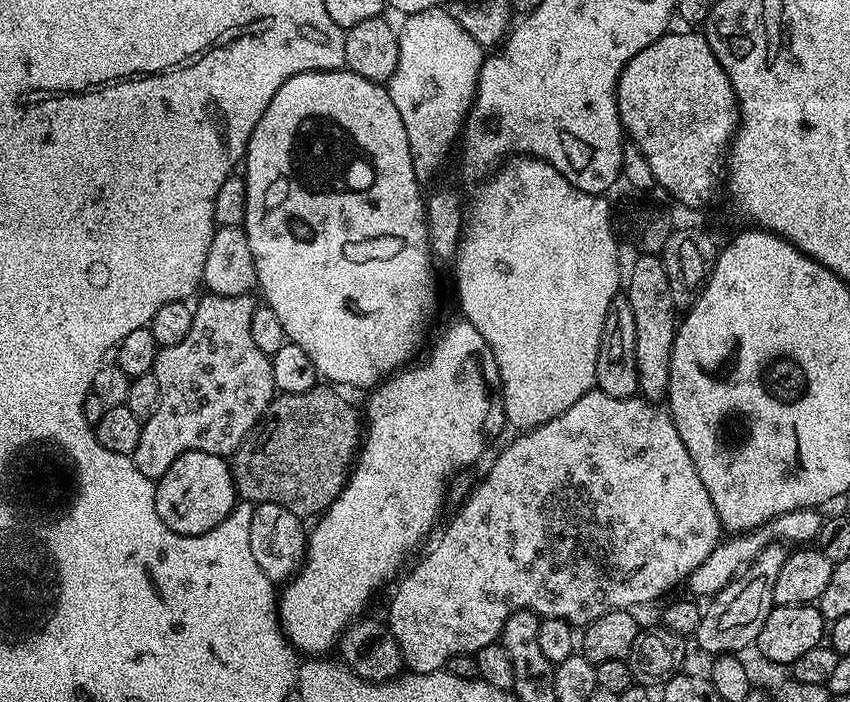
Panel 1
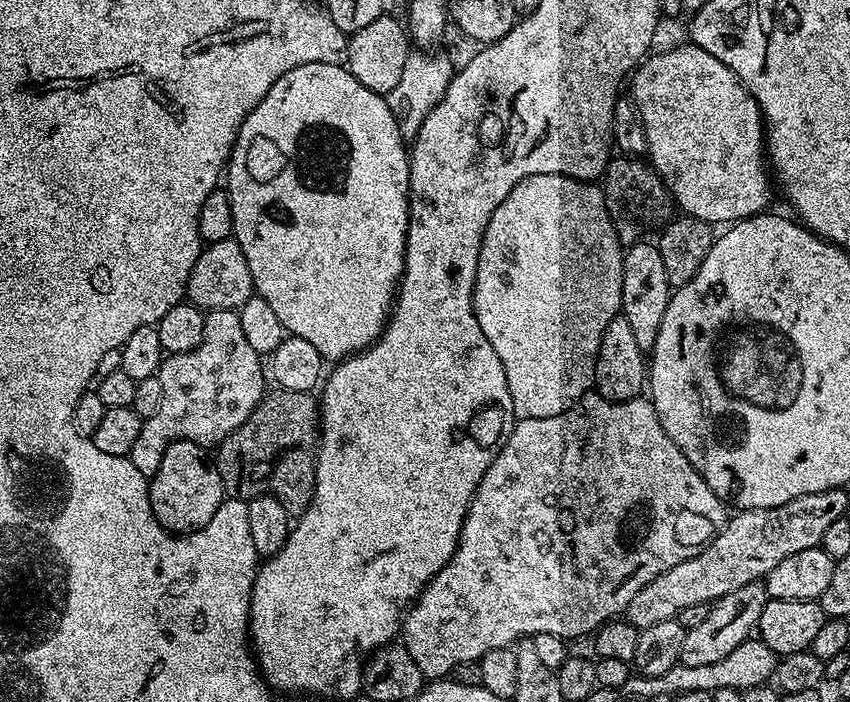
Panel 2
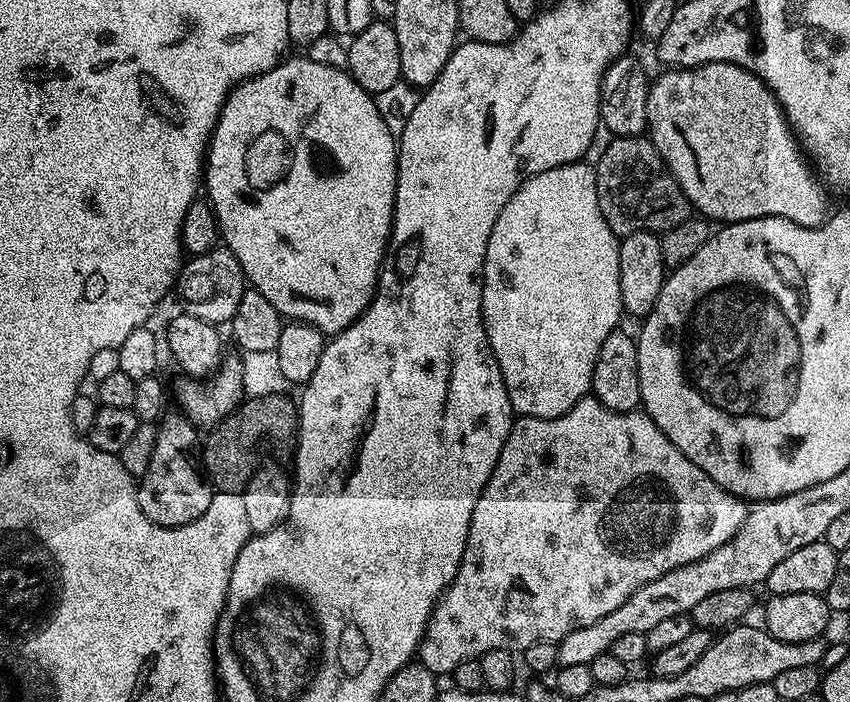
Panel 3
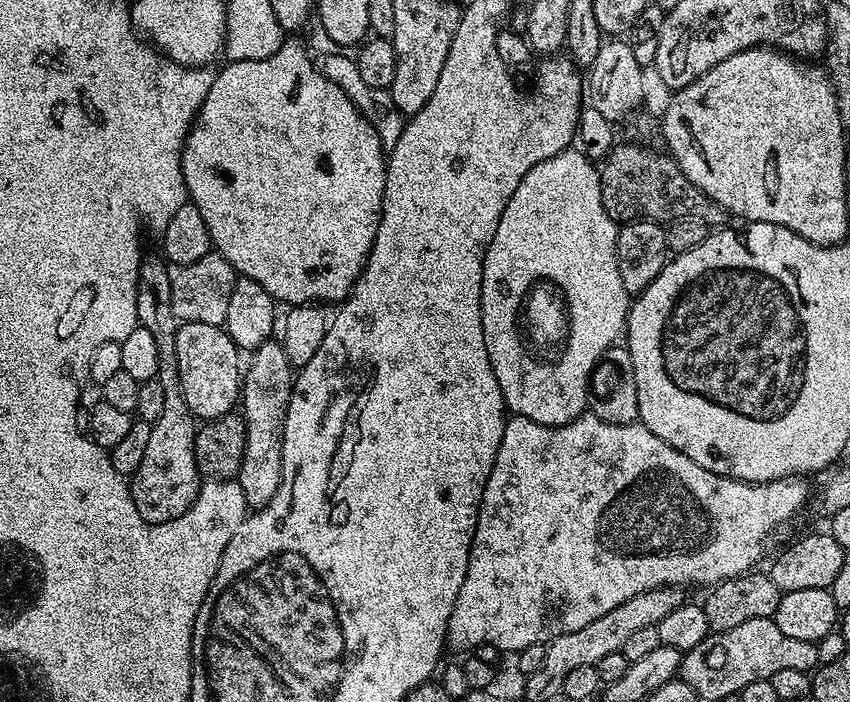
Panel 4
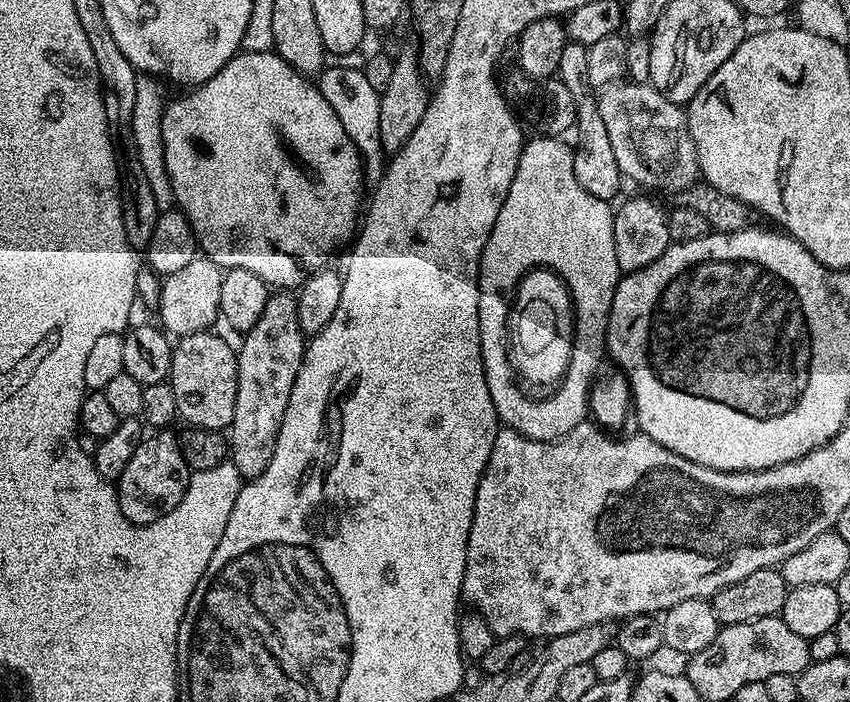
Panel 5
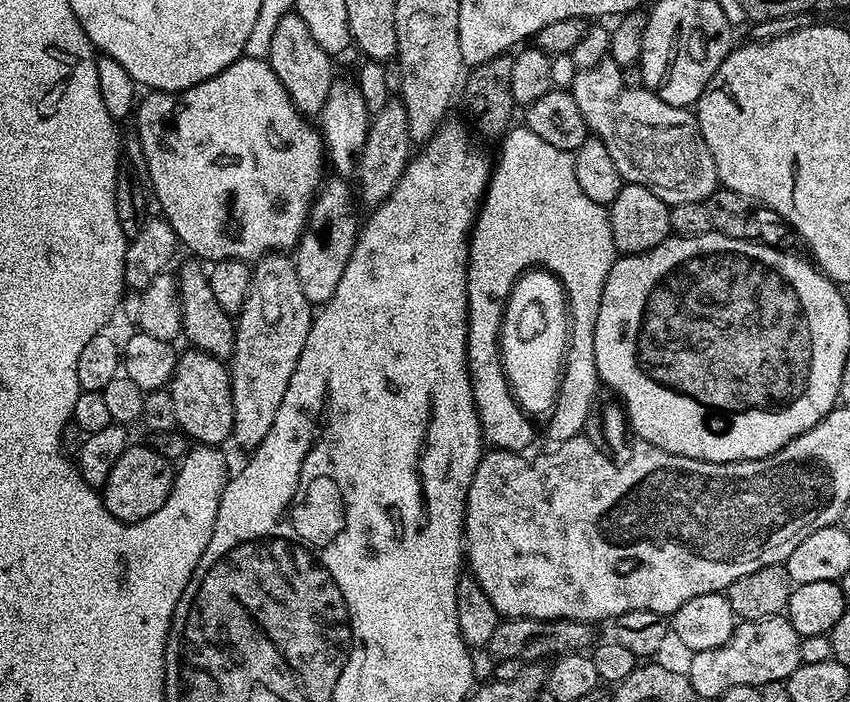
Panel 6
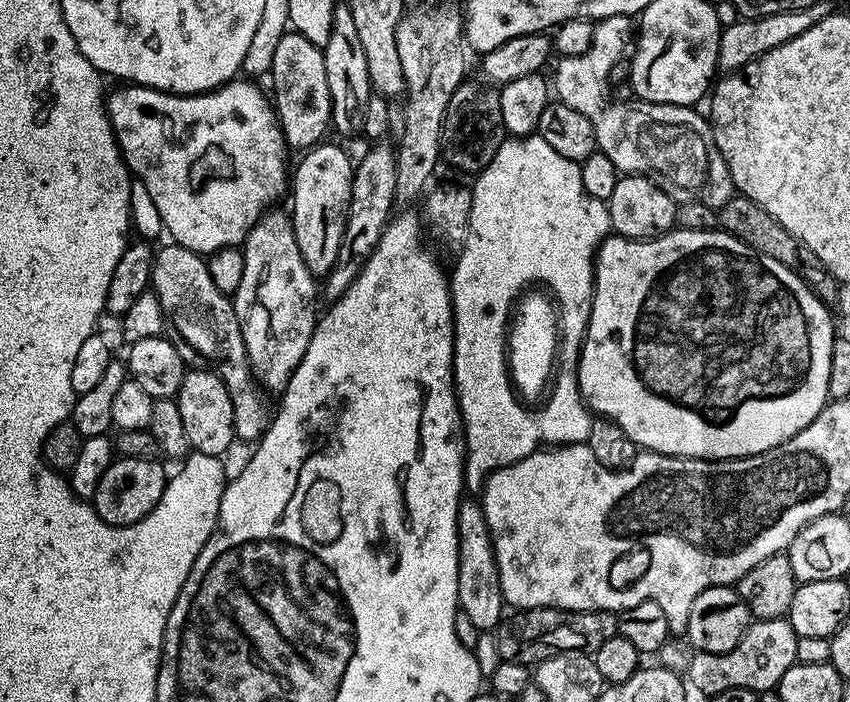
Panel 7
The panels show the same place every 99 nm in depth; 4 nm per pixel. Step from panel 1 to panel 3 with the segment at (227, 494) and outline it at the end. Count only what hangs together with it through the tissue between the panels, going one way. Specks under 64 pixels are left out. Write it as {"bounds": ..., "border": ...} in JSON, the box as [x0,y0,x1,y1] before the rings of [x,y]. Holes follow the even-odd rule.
{"bounds":[136,411,214,528],"border":[[[169,411],[156,424],[150,466],[146,466],[146,474],[139,477],[136,490],[138,506],[142,514],[150,518],[150,522],[163,528],[187,528],[190,522],[206,514],[214,489],[204,474],[201,444],[202,436],[197,425],[193,424],[183,411]]]}

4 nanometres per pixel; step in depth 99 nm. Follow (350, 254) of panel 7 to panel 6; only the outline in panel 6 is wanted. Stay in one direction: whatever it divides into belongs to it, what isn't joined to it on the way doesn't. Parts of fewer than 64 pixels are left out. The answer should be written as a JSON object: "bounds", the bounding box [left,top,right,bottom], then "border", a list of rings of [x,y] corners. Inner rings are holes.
{"bounds":[358,98,414,206],"border":[[[391,98],[382,110],[371,117],[366,134],[365,146],[358,157],[358,200],[367,206],[383,204],[384,199],[398,186],[414,152],[410,138],[410,122],[406,122],[406,106],[398,98]]]}

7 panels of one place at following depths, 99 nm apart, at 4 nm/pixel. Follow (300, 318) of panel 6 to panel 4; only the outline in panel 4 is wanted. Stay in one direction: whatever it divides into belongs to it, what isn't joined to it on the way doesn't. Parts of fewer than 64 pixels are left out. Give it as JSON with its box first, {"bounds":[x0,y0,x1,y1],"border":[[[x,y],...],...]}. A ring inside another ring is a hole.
{"bounds":[238,339,294,509],"border":[[[275,339],[267,340],[251,353],[252,361],[247,361],[246,371],[242,376],[242,415],[246,424],[246,442],[242,454],[242,466],[238,482],[242,486],[242,494],[246,498],[249,509],[264,508],[278,494],[278,486],[282,482],[282,442],[284,441],[284,419],[288,403],[292,397],[294,369],[286,358],[286,350]]]}

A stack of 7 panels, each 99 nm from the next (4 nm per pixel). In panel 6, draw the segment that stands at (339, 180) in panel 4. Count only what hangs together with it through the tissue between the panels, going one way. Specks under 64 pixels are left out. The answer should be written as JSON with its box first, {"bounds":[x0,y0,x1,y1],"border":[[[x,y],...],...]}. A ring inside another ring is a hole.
{"bounds":[134,55,326,262],"border":[[[243,55],[230,66],[226,66],[226,70],[222,70],[214,78],[193,88],[187,88],[185,92],[152,90],[147,95],[148,97],[145,100],[143,97],[134,108],[136,132],[140,135],[140,152],[144,155],[145,166],[148,167],[149,177],[147,176],[147,179],[150,181],[151,195],[154,197],[155,203],[156,200],[160,203],[159,215],[167,220],[168,225],[174,230],[177,241],[183,247],[185,244],[196,255],[193,257],[204,262],[217,260],[255,262],[262,256],[284,254],[295,249],[300,243],[300,235],[304,233],[304,227],[308,225],[308,212],[312,208],[312,202],[315,200],[317,192],[320,191],[321,183],[326,176],[324,173],[324,164],[326,166],[325,142],[320,132],[313,125],[311,128],[308,125],[311,123],[294,106],[290,94],[286,94],[282,82],[278,80],[278,74],[274,74],[267,59],[259,60]]]}

